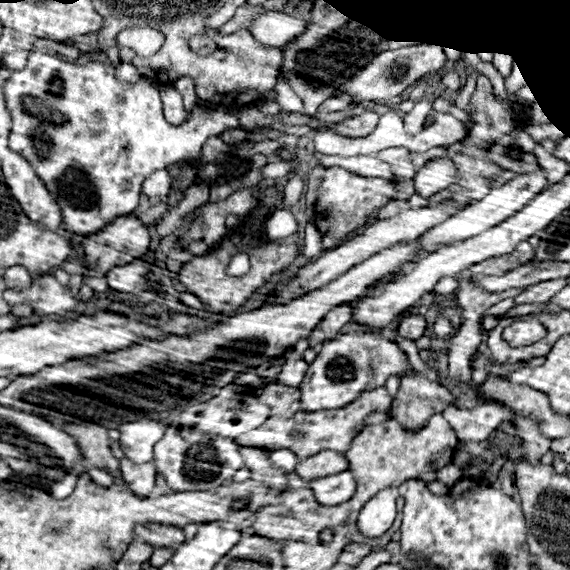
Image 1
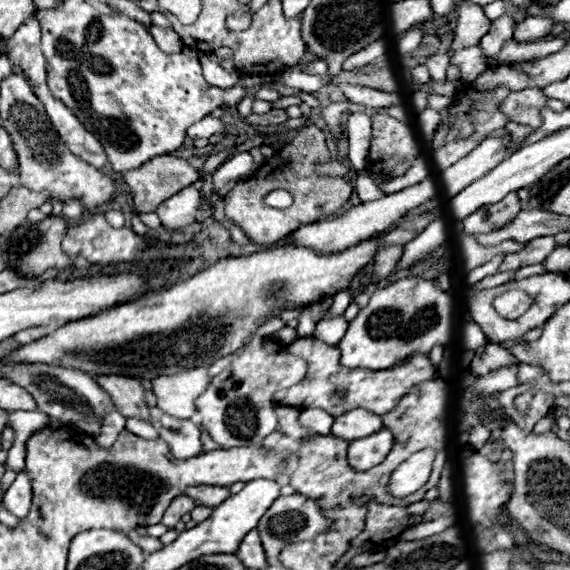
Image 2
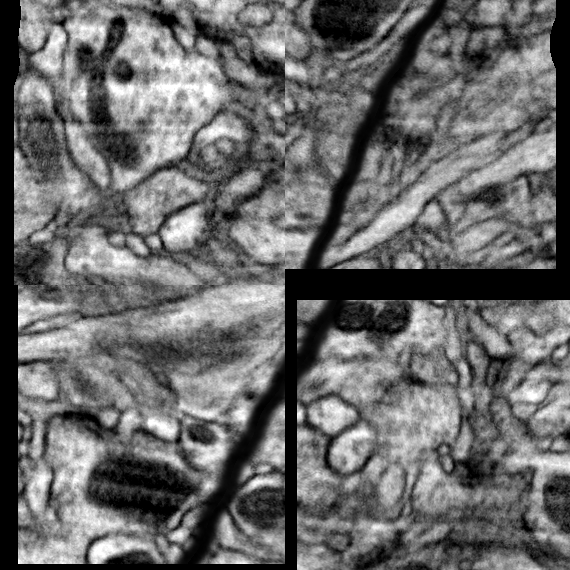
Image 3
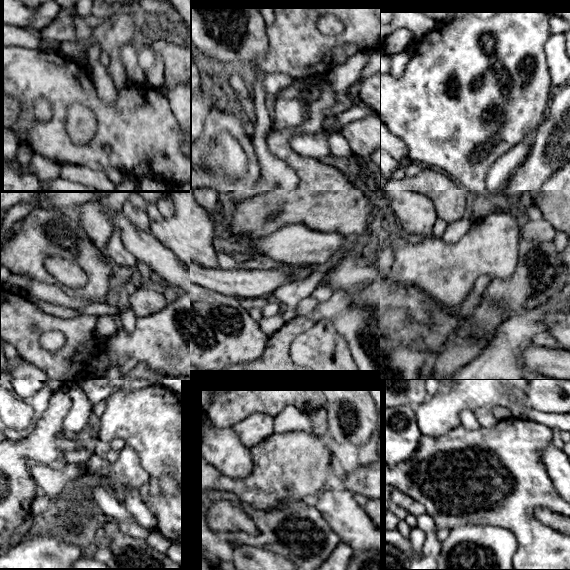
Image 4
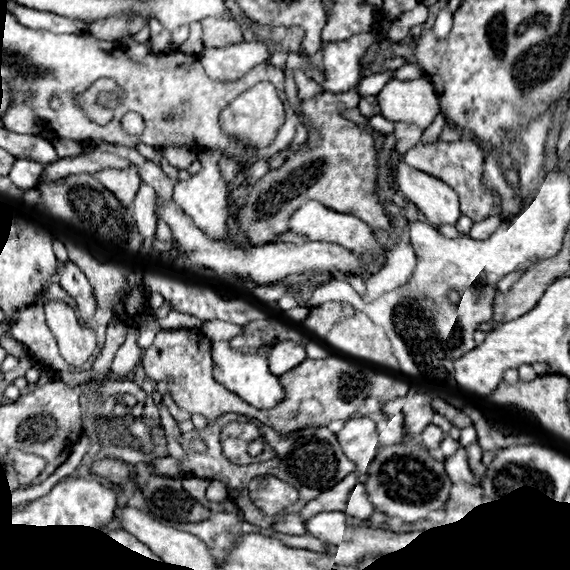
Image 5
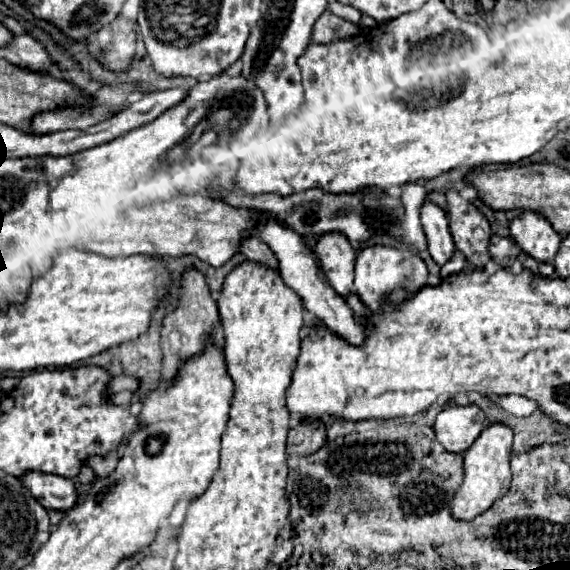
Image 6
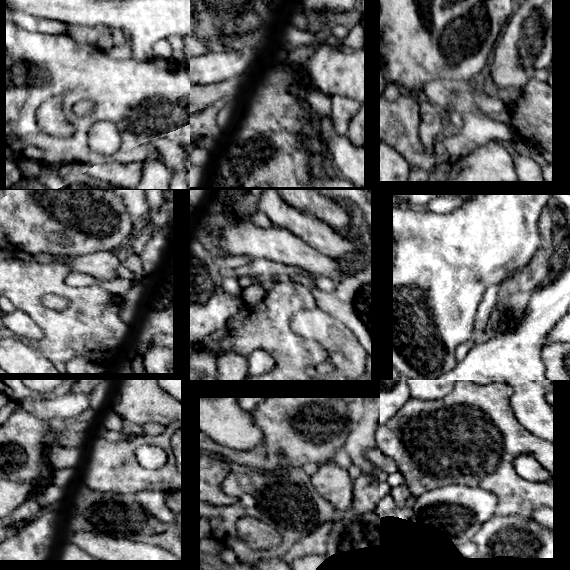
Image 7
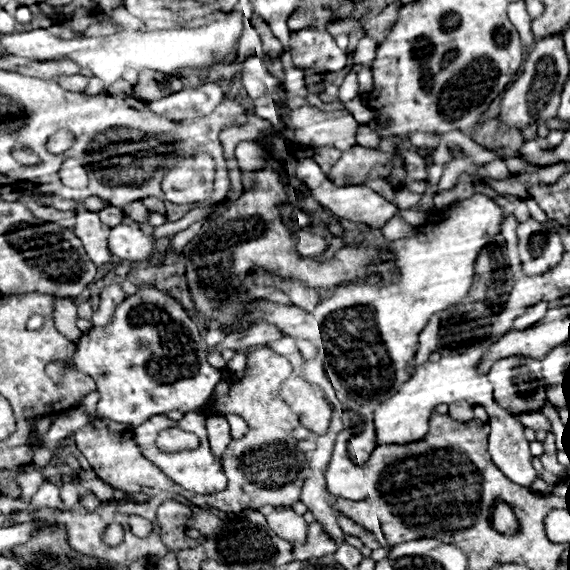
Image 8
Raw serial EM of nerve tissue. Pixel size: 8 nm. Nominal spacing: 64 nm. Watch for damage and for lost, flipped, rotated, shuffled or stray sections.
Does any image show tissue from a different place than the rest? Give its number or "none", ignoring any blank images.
6

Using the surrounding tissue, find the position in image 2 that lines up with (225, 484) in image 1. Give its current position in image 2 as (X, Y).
(266, 440)

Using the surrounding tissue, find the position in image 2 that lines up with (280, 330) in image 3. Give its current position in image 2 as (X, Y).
(248, 333)

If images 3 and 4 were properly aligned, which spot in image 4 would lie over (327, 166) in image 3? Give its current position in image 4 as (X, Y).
(246, 184)

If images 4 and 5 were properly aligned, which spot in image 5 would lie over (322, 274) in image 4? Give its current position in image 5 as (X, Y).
(345, 257)

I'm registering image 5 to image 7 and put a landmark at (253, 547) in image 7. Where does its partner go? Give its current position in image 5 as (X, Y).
(264, 507)

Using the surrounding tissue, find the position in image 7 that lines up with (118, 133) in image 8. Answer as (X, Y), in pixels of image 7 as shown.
(159, 95)

